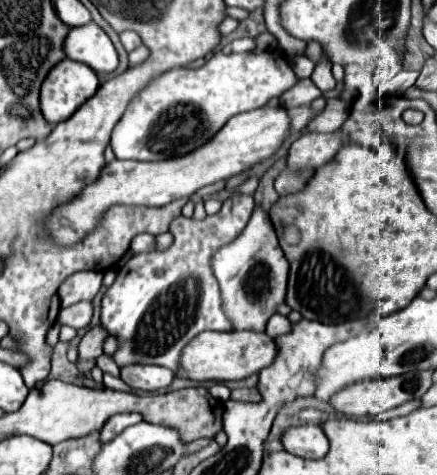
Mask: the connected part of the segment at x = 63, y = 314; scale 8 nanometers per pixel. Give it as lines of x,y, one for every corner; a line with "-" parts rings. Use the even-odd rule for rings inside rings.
79,301
79,303
59,311
61,325
69,325
69,327
75,327
75,329
89,327
91,317
93,317
93,303
91,301

